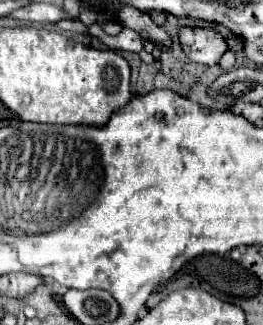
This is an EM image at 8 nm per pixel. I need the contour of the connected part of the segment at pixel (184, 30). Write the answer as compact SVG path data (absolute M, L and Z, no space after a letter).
M181 27L179 43L191 61L203 65L217 65L221 55L227 51L225 37L211 27Z

